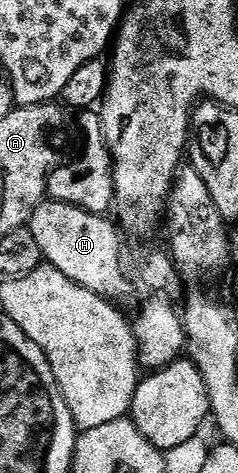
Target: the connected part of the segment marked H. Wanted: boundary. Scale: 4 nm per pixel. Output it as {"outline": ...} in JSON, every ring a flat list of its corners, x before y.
{"outline":[[44,200,30,217,28,234,40,244,43,259,69,280,109,300,117,300,129,292,130,278,122,259,124,234,109,217,84,212,84,208,72,204]]}

